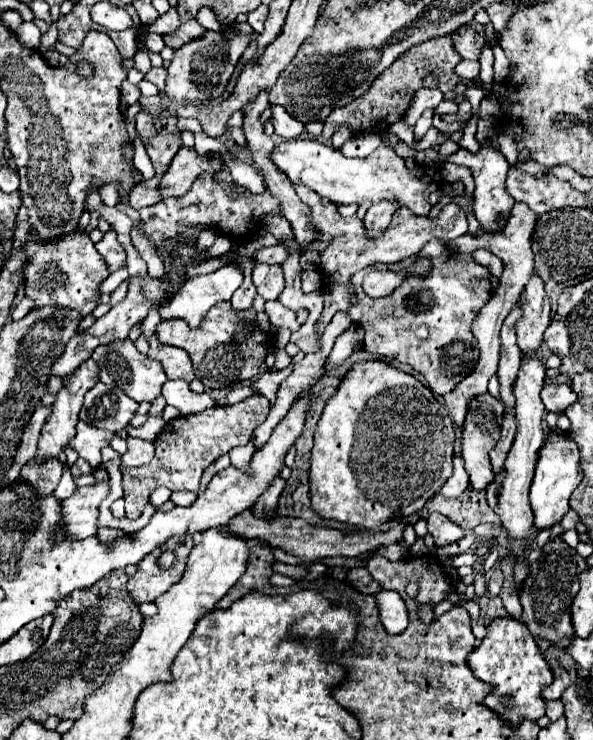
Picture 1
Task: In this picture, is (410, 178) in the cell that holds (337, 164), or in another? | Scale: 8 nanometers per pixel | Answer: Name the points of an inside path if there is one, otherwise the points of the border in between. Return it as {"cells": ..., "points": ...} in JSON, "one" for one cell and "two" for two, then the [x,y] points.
{"cells":"one","points":[[372,182]]}

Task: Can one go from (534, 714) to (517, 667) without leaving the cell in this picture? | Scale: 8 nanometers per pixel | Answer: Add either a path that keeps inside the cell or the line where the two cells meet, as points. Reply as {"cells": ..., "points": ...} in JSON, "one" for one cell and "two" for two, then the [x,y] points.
{"cells":"one","points":[[529,693]]}

